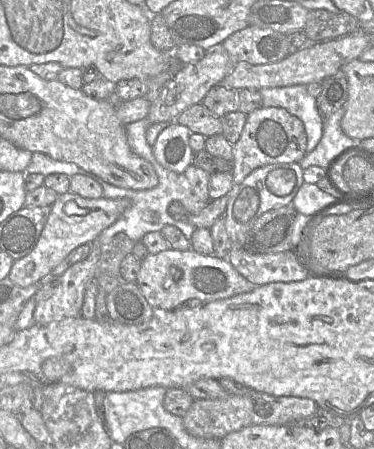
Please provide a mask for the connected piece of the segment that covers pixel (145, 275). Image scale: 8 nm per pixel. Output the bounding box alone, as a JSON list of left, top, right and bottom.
[136,249,257,310]

